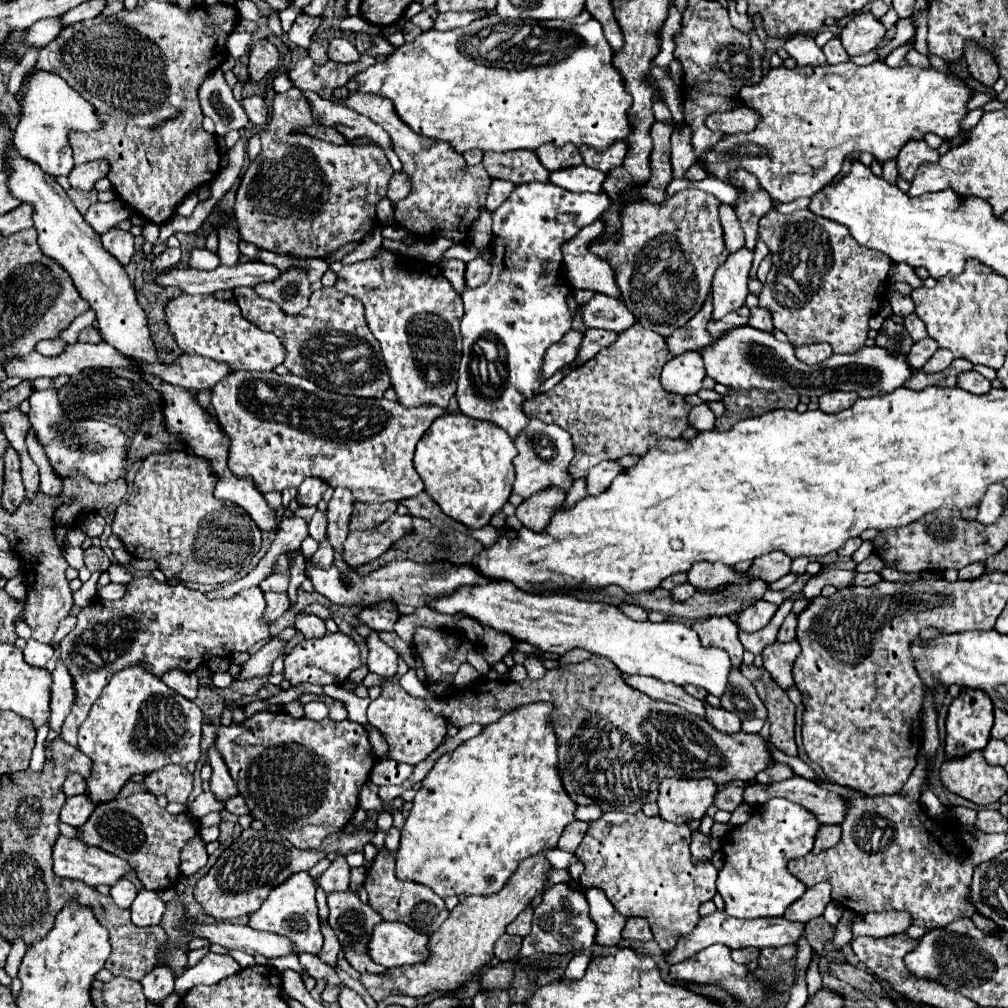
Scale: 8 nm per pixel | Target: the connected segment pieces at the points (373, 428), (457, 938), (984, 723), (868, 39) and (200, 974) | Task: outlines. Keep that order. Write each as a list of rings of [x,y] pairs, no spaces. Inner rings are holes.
[[[238,370],[238,372],[230,372],[230,376],[226,376],[222,382],[218,382],[212,388],[212,408],[216,412],[216,418],[220,422],[220,426],[224,428],[224,432],[232,438],[232,450],[230,450],[230,460],[228,466],[230,470],[234,470],[236,474],[250,474],[254,478],[256,488],[260,488],[262,494],[270,492],[270,490],[278,490],[282,492],[286,488],[286,476],[296,476],[296,478],[320,478],[324,482],[328,482],[328,486],[336,488],[336,486],[344,486],[350,488],[356,500],[362,502],[400,502],[406,496],[416,496],[424,490],[424,484],[418,476],[418,472],[414,470],[413,457],[416,442],[424,436],[424,432],[430,428],[430,424],[438,418],[448,414],[446,408],[438,408],[438,406],[416,406],[416,408],[406,408],[400,402],[390,402],[386,398],[382,400],[368,400],[368,398],[356,398],[356,396],[338,396],[338,394],[330,394],[322,388],[318,388],[316,384],[312,384],[310,380],[302,378],[302,376],[294,376],[294,374],[286,374],[280,376],[276,372],[246,372],[246,370]]]
[[[544,854],[530,856],[522,860],[510,880],[502,886],[500,892],[492,896],[468,896],[464,898],[446,918],[446,922],[428,938],[428,952],[430,956],[412,966],[400,966],[386,970],[382,974],[364,974],[360,982],[364,984],[366,992],[376,1000],[384,1000],[388,994],[404,994],[422,998],[436,990],[456,990],[466,978],[472,978],[476,970],[482,970],[488,962],[494,960],[494,944],[504,934],[504,928],[526,908],[536,894],[544,892],[546,872],[552,866],[546,862]]]
[[[962,688],[960,696],[952,700],[946,716],[946,758],[962,758],[968,756],[972,750],[982,750],[990,740],[990,728],[992,728],[992,704],[990,698],[984,692]]]
[[[860,12],[846,22],[838,38],[848,56],[858,56],[874,50],[882,42],[884,34],[886,28],[870,12]]]
[[[208,952],[196,966],[188,968],[182,976],[176,978],[174,992],[178,996],[184,996],[196,984],[214,984],[214,982],[222,980],[224,976],[230,976],[238,970],[240,970],[240,966],[232,956]]]

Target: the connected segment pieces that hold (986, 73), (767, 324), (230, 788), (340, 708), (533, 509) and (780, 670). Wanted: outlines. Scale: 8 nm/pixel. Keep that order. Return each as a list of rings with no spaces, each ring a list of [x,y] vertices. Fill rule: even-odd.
[[[974,42],[966,44],[964,58],[966,58],[966,62],[968,62],[968,72],[970,72],[970,76],[976,78],[980,84],[992,88],[994,82],[1000,78],[996,60],[994,60],[984,48],[978,48],[978,44],[974,44]]]
[[[752,308],[750,310],[750,326],[756,328],[756,330],[762,330],[762,332],[768,332],[772,334],[774,332],[774,326],[772,326],[772,320],[770,320],[770,314],[764,312],[764,308]]]
[[[214,746],[210,748],[208,764],[210,764],[212,770],[214,770],[214,772],[212,772],[212,778],[210,778],[210,790],[212,790],[214,798],[224,804],[228,798],[232,798],[232,796],[238,794],[238,788],[236,788],[236,784],[234,784],[230,772],[228,772],[228,768],[226,768],[226,764],[222,762],[222,758],[218,756],[218,750],[216,750]]]
[[[322,696],[322,702],[326,702],[326,706],[330,708],[330,716],[328,716],[330,720],[334,720],[334,722],[346,720],[346,706],[342,702],[336,702],[330,696]]]
[[[544,490],[544,492],[536,492],[534,496],[530,496],[528,500],[524,500],[518,508],[516,508],[516,518],[532,528],[532,530],[542,530],[546,528],[546,524],[550,522],[550,518],[554,516],[554,512],[564,504],[566,494],[562,490]]]
[[[792,640],[792,642],[774,642],[774,644],[768,644],[762,650],[762,666],[770,672],[772,680],[784,690],[794,684],[792,664],[798,656],[798,650],[800,650],[800,644],[796,640]]]

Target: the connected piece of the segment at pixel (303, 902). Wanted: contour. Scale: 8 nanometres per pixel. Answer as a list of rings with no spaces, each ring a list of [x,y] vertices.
[[[308,872],[292,874],[286,882],[276,886],[262,906],[248,916],[248,926],[260,932],[272,932],[288,938],[296,954],[318,954],[322,948],[322,934],[318,930],[318,908],[316,908],[316,886]]]

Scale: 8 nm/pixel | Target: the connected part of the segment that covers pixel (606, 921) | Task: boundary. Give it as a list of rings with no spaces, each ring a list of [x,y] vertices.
[[[598,888],[586,890],[586,900],[590,904],[590,918],[598,926],[596,942],[600,946],[620,944],[622,942],[622,928],[626,924],[626,916],[616,914],[610,900],[606,900],[606,896],[602,896],[602,892],[598,892]]]

